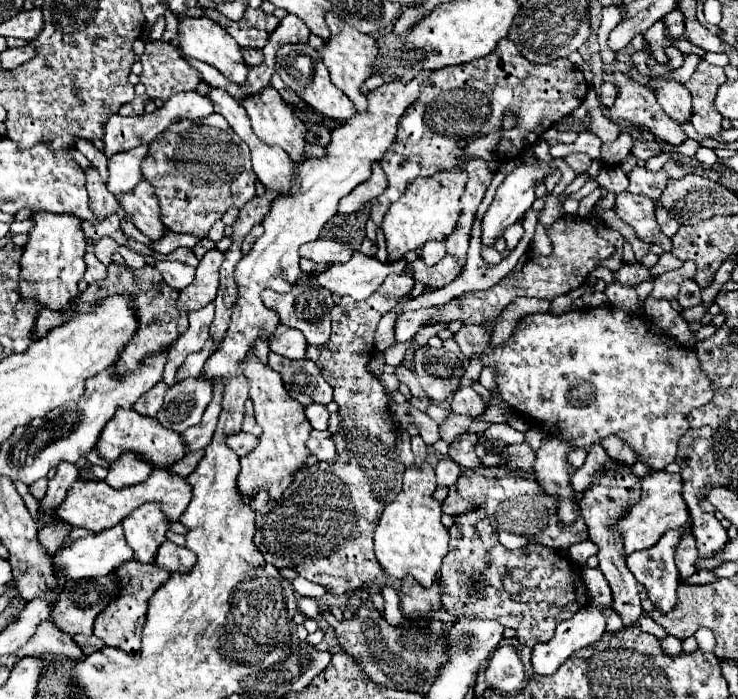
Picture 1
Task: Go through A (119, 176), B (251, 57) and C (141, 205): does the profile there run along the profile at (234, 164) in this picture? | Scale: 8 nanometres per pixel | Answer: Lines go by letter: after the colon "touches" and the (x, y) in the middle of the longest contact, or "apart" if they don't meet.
A: touches (141, 162)
B: apart
C: touches (157, 201)

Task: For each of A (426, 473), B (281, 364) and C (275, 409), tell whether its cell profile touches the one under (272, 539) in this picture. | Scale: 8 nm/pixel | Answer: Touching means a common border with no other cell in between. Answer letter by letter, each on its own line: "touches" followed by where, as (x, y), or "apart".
A: touches (378, 523)
B: touches (322, 375)
C: touches (283, 490)

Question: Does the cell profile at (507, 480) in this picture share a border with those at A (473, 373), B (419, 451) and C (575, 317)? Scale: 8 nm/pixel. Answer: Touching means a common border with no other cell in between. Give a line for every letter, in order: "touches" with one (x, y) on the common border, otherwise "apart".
A: apart
B: apart
C: touches (555, 500)

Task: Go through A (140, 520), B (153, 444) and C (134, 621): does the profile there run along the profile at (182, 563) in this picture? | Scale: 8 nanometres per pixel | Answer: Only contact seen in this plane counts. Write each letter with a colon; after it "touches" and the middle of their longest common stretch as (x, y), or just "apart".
A: touches (157, 550)
B: apart
C: touches (161, 568)

